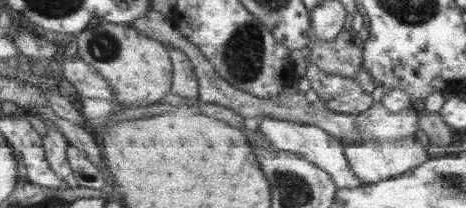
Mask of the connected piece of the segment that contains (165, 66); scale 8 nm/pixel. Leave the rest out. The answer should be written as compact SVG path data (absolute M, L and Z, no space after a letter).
M101 21L95 28L86 28L79 34L75 42L77 43L77 55L104 76L104 79L113 88L119 104L125 104L127 107L152 106L154 102L160 102L168 92L173 90L173 59L169 52L170 47L157 39L142 34L140 30L125 24L118 25Z

